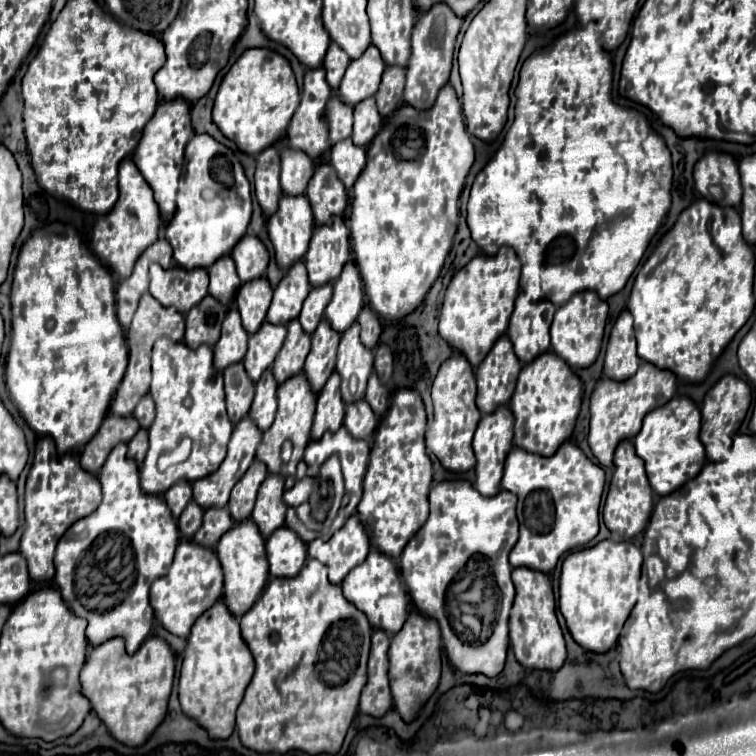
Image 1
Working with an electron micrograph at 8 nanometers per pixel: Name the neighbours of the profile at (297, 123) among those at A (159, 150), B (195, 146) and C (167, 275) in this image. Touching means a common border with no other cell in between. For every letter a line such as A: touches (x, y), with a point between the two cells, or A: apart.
A: apart
B: apart
C: apart

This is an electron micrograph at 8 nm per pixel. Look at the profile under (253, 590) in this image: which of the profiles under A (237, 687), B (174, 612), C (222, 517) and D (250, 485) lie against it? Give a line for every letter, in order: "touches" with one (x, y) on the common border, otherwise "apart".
A: touches (228, 608)
B: touches (222, 570)
C: touches (222, 534)
D: touches (242, 520)

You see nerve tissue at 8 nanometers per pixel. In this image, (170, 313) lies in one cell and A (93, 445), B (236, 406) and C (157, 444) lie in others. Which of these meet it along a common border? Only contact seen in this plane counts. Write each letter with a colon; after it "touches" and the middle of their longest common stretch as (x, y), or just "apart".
A: touches (118, 414)
B: apart
C: touches (151, 356)

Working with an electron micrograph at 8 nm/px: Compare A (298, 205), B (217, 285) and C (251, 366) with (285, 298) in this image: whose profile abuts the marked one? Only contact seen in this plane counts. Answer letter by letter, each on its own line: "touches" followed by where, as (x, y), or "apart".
A: touches (293, 263)
B: apart
C: touches (275, 323)

